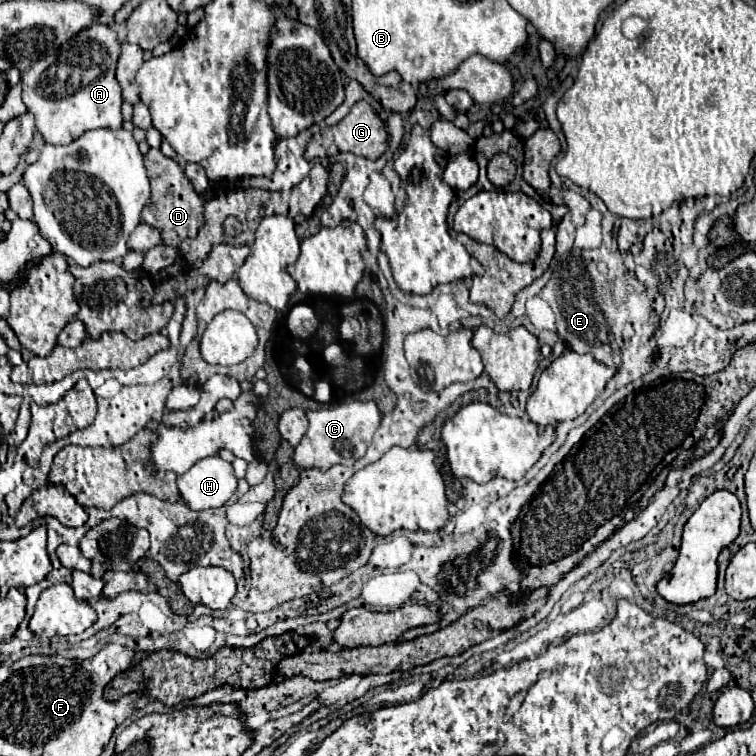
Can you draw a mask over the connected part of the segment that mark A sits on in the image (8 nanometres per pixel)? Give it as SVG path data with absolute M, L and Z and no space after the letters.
M96 23L96 25L80 31L80 35L74 35L72 39L68 39L68 43L64 43L64 47L60 47L60 51L56 51L54 55L38 59L22 75L24 105L28 107L28 113L34 115L36 129L42 133L46 143L68 145L90 129L112 129L112 131L116 131L122 127L122 115L120 115L122 87L114 77L118 57L120 57L120 41L118 41L116 31L110 25Z

